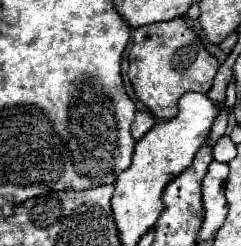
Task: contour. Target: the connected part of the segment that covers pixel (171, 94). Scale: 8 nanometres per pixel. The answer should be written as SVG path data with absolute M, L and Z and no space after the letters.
M186 16L172 18L168 22L140 26L132 32L132 50L128 78L134 86L136 96L144 106L160 120L172 118L178 112L178 98L188 92L208 92L212 80L220 68L218 58L214 58L200 42L198 34L192 30L192 24Z

